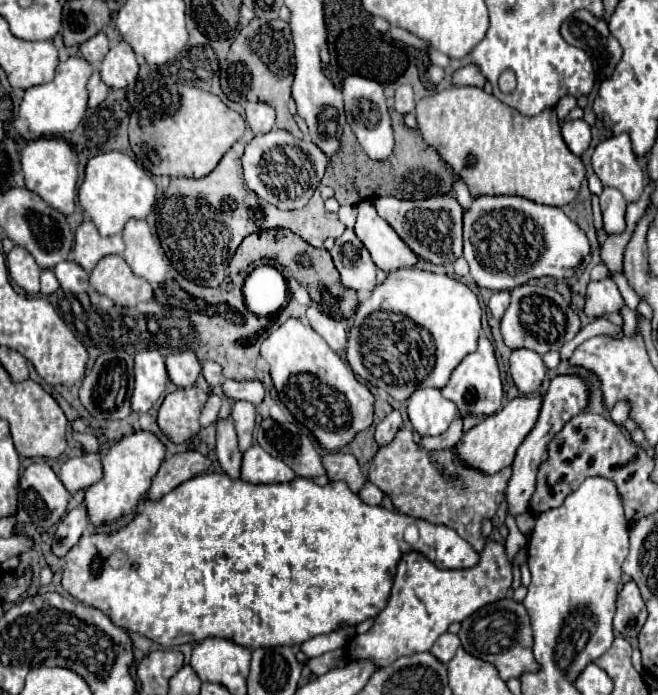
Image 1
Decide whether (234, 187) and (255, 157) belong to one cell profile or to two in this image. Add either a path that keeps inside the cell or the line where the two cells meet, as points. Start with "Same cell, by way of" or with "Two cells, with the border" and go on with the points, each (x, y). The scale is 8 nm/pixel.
Two cells, with the border (246, 143), (245, 152), (241, 159), (243, 177), (246, 186), (257, 197), (273, 204), (280, 210), (299, 210), (308, 204), (314, 192), (319, 189)

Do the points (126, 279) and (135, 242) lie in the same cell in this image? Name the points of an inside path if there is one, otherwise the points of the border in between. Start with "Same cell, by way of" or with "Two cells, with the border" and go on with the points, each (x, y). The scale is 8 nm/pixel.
Two cells, with the border (122, 255), (126, 264), (132, 269), (132, 272), (136, 276), (147, 280), (155, 292)

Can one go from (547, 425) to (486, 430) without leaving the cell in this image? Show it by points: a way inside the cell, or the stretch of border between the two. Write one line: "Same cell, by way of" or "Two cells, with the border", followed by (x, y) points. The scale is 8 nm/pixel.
Two cells, with the border (511, 467), (517, 449), (538, 421), (543, 397)

